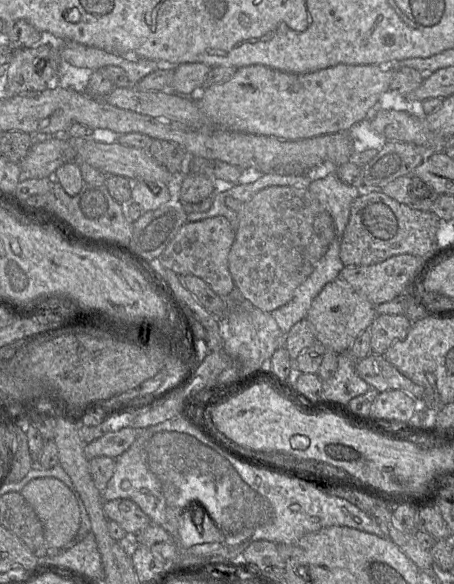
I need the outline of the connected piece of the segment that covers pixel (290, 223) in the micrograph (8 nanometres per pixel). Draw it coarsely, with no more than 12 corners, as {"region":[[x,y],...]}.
{"region":[[308,188],[241,204],[228,268],[271,313],[336,236]]}

